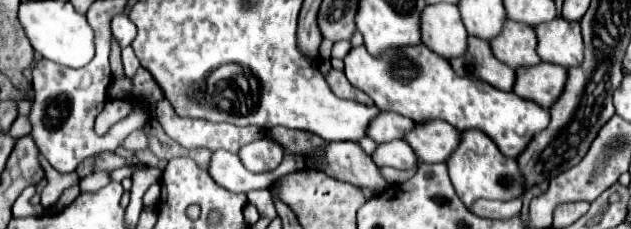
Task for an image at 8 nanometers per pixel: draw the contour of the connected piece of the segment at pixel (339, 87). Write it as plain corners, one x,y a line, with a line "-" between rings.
329,70
327,84
329,84
329,88
333,90
333,94
339,96
339,98
355,100
355,102
361,102
361,104
365,104
365,106
373,106
373,100
371,100
367,94
363,94
361,90
353,88
353,86
349,84
349,80
345,78
345,72
343,72
343,70

